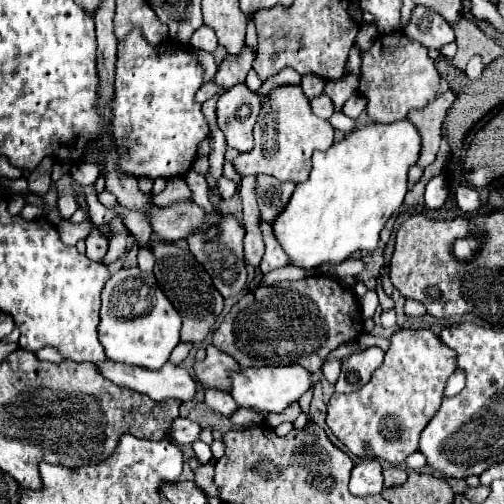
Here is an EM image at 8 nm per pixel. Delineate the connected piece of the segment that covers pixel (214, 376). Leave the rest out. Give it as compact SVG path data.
M215 345L207 347L207 359L203 363L195 363L195 373L201 379L201 383L205 387L217 387L223 391L229 389L229 379L227 379L229 369L237 371L239 369L237 361L233 357L225 355Z

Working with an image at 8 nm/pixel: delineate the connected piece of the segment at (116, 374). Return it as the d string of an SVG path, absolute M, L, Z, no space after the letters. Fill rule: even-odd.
M107 359L105 363L97 363L97 367L101 369L103 377L113 381L115 385L149 395L153 401L177 399L181 403L187 403L195 397L197 383L189 375L189 371L179 365L165 363L157 371L149 371Z

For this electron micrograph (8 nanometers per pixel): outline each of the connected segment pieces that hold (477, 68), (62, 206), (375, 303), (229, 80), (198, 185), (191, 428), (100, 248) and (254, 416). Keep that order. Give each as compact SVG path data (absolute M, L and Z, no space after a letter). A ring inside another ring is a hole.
M475 55L469 63L467 63L467 69L465 69L465 75L471 79L471 81L475 81L475 79L479 79L481 77L481 71L483 71L483 61L481 61L481 57L479 55Z
M63 195L63 197L59 197L57 205L59 205L59 211L61 211L61 217L63 217L63 219L69 219L69 217L77 211L77 203L75 203L75 197L73 197L73 195Z
M367 291L367 295L359 299L361 315L367 319L367 317L373 317L375 311L379 309L379 299L375 291Z
M245 45L245 49L241 49L241 53L237 57L227 55L221 61L221 65L217 69L217 75L213 79L215 85L221 87L221 89L229 89L237 83L243 83L251 65L253 65L253 61L255 61L255 51L247 45Z
M192 168L186 173L185 181L193 193L193 200L205 211L213 213L213 205L209 201L209 193L206 179Z
M177 417L169 427L169 437L173 437L179 445L189 445L197 441L199 433L201 433L201 427L191 419L183 419L183 417Z
M93 225L91 227L91 233L85 237L85 243L87 243L87 257L93 259L93 261L101 261L107 253L107 237Z
M237 409L233 415L229 415L229 421L237 427L257 427L263 423L263 417L251 409Z

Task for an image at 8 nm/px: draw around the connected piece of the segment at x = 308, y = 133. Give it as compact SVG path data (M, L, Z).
M279 85L263 99L261 113L253 127L255 147L245 155L239 155L233 165L241 177L265 173L279 181L303 183L311 171L311 155L317 149L329 149L333 145L333 127L329 121L317 117L311 111L309 99L297 85Z

